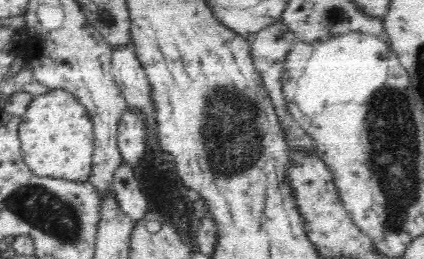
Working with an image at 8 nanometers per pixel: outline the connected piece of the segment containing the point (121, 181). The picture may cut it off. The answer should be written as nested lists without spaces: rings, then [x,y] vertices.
[[[122,162],[115,170],[111,190],[120,209],[132,220],[144,218],[148,214],[148,204],[133,167]]]

